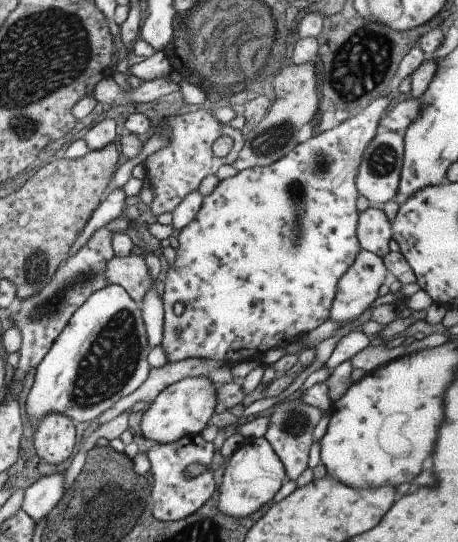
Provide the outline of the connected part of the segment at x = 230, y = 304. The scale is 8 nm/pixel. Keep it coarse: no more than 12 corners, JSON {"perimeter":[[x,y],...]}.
{"perimeter":[[375,100],[221,180],[179,234],[168,362],[329,318]]}

